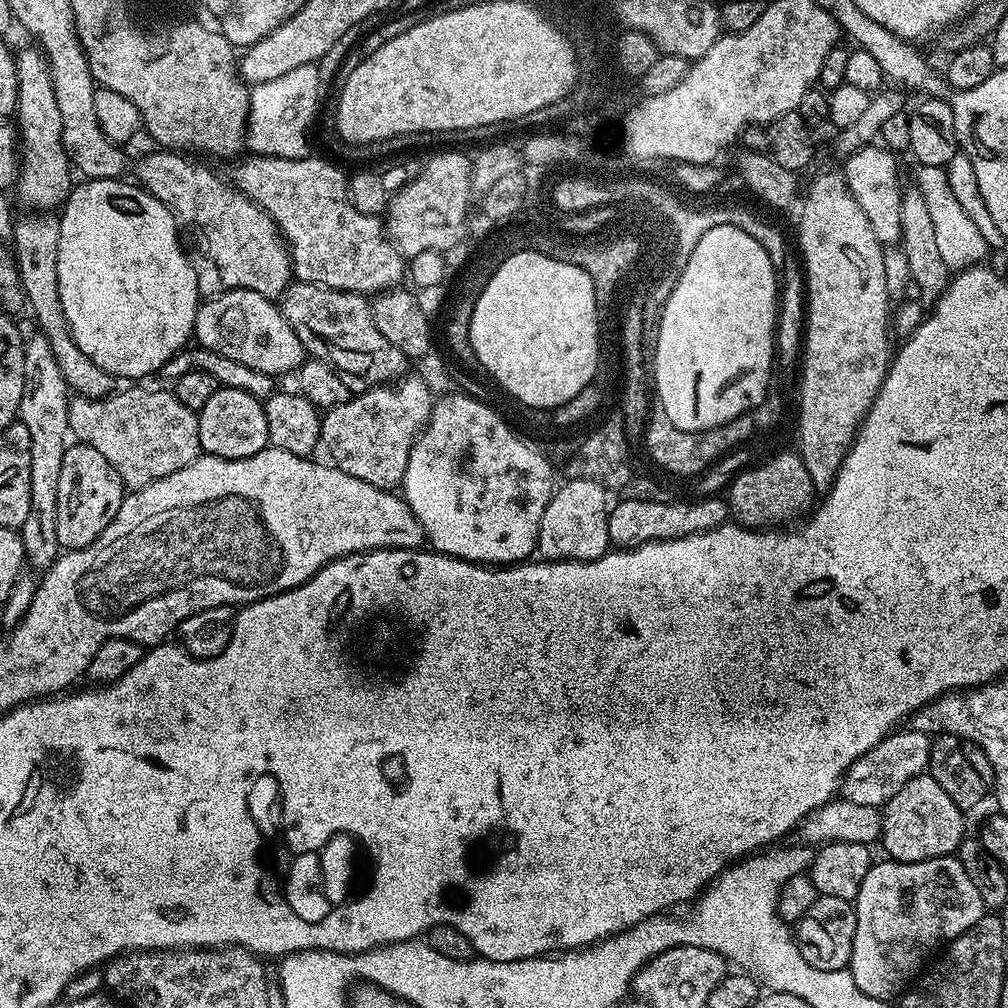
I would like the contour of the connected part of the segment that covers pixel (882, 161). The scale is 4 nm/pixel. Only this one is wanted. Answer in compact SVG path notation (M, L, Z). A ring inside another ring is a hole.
M883 146L860 148L844 160L842 165L844 180L848 183L850 194L862 206L862 214L870 218L878 242L885 246L896 246L900 243L900 168L896 165L897 157Z

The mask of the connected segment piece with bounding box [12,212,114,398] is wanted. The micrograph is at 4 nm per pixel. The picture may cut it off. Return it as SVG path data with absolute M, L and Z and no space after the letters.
M52 212L24 214L15 221L12 229L14 255L16 265L22 278L22 290L28 296L28 308L36 315L39 335L50 342L50 350L54 350L54 360L58 362L58 370L62 370L62 378L66 378L69 389L78 396L103 398L113 391L114 377L102 366L94 366L82 350L78 350L78 342L74 342L72 331L64 320L62 298L58 294L58 234L59 219Z

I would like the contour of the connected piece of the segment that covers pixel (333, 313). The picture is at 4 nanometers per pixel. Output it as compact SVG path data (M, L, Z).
M293 282L284 291L282 311L290 322L294 334L298 334L305 353L329 364L338 374L338 378L342 378L349 393L365 392L371 388L387 385L401 379L409 371L409 357L404 356L402 350L394 346L394 342L388 341L382 335L382 330L378 330L378 326L374 326L372 305L359 292L340 292L336 288L323 288L321 284Z

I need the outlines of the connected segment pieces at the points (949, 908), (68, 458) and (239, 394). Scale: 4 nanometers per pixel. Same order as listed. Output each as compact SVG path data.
M955 855L909 864L900 864L897 860L887 858L881 860L881 864L880 861L873 863L866 878L862 878L862 890L858 890L854 901L856 929L850 971L862 994L870 994L870 998L888 1002L891 996L899 997L917 979L918 973L925 967L924 959L936 947L939 949L970 930L978 918L986 915L986 909L978 894L978 886L970 882L966 866L962 866Z
M79 442L69 443L62 458L62 475L58 478L58 542L61 549L90 546L110 526L118 506L122 506L126 489L118 470L90 446Z
M217 387L216 393L206 401L206 406L200 408L198 415L198 438L207 455L237 460L250 458L250 454L258 454L269 447L264 405L246 390Z

